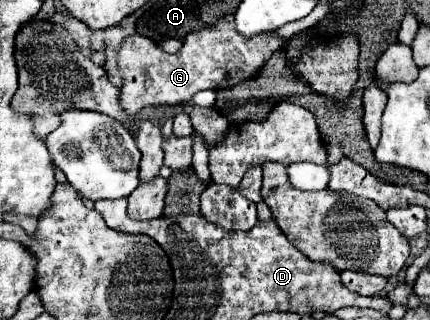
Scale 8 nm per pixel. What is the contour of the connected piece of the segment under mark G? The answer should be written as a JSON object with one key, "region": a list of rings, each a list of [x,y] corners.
{"region":[[[233,17],[225,21],[189,33],[179,53],[169,55],[159,45],[143,35],[131,35],[115,49],[117,67],[121,71],[123,85],[119,89],[119,103],[127,115],[137,115],[147,105],[175,105],[191,101],[201,89],[225,89],[253,77],[259,67],[281,47],[281,39],[273,33],[261,33],[259,37],[243,37],[235,33]]]}

